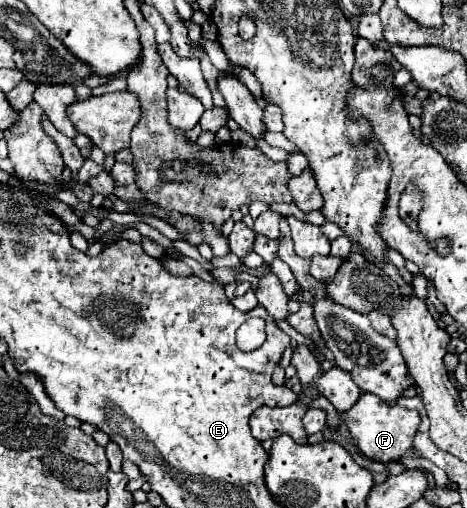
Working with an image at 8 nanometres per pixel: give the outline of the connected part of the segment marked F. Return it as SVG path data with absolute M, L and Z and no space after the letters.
M362 393L352 409L346 411L346 427L352 435L352 443L356 445L356 449L364 457L382 463L400 459L412 447L412 437L418 431L418 425L418 411L410 411L398 403L386 403L372 393Z

